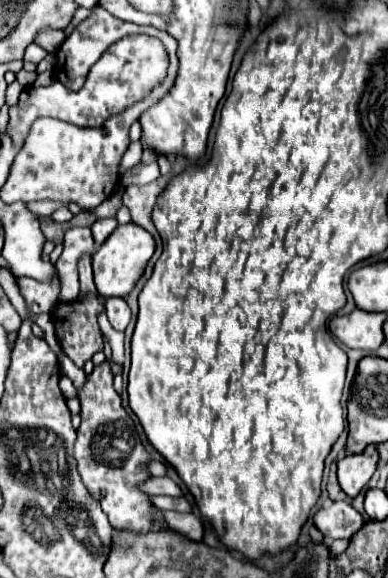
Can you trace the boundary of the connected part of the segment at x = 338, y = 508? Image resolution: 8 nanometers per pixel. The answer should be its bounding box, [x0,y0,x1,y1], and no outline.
[314,501,362,539]

